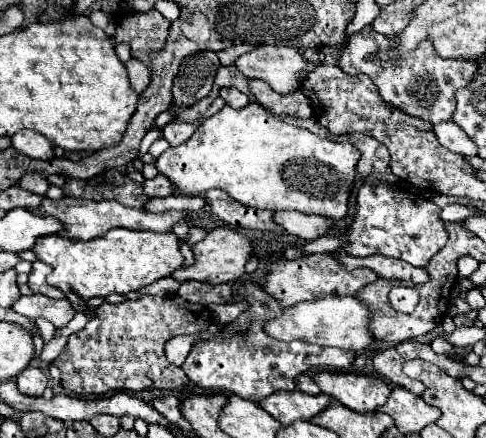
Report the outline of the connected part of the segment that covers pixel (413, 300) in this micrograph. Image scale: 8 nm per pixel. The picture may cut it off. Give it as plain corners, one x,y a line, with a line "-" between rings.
393,287
389,293
389,305
395,311
411,313
419,303
419,291
415,287

